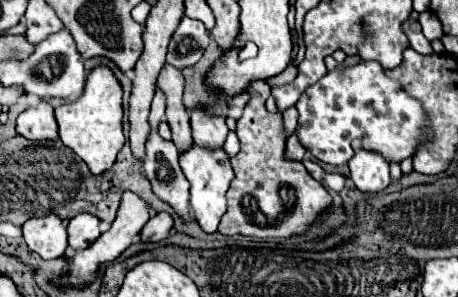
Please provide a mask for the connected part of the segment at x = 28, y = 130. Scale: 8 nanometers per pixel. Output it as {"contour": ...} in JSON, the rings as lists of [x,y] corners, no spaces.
{"contour":[[[41,99],[39,105],[29,107],[17,117],[17,135],[29,141],[55,141],[57,139],[57,123],[53,119],[53,107]]]}

